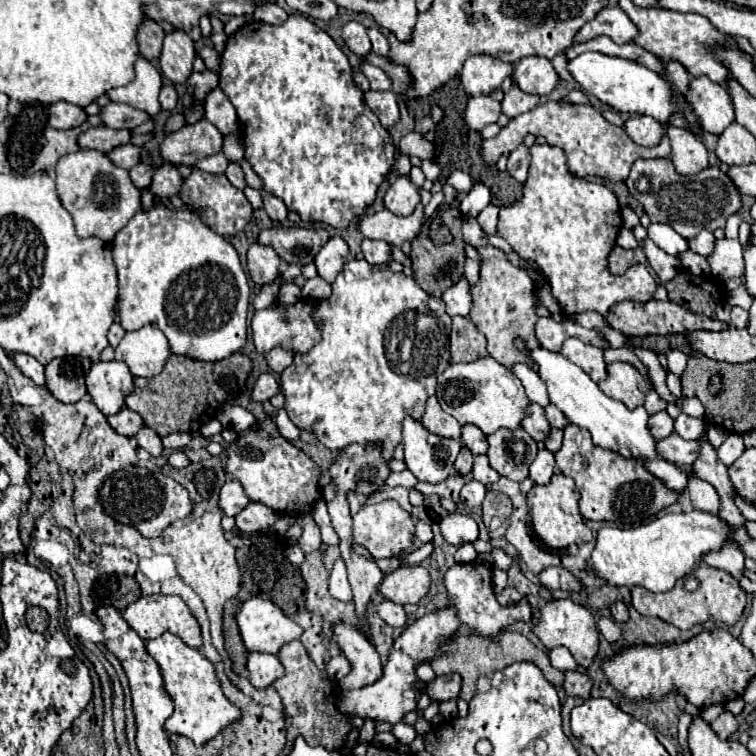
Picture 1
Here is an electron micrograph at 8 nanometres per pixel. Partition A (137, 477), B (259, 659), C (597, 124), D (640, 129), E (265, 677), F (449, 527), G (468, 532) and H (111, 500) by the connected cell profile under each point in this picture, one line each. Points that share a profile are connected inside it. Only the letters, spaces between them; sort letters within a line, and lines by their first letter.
A H
B E
C
D
F G

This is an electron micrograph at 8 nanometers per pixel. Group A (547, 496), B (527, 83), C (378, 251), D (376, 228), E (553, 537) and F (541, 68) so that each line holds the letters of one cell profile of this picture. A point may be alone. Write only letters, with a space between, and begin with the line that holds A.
A E
B F
C
D

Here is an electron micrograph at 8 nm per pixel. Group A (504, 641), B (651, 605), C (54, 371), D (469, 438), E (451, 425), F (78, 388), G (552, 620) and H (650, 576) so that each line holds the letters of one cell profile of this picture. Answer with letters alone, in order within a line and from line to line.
A
B
C F
D
E
G
H

